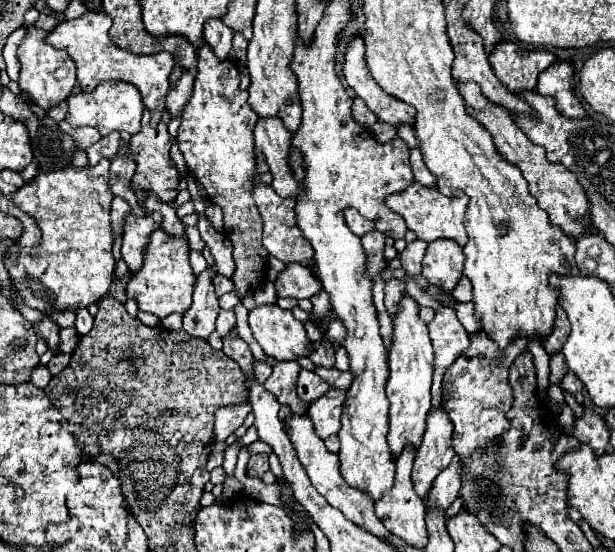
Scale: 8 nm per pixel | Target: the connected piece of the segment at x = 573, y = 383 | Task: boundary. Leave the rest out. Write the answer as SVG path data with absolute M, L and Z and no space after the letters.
M568 372L568 374L562 378L560 386L562 386L564 390L572 392L572 394L576 396L576 400L580 402L580 398L582 398L582 384L580 384L580 378L578 378L574 372Z

